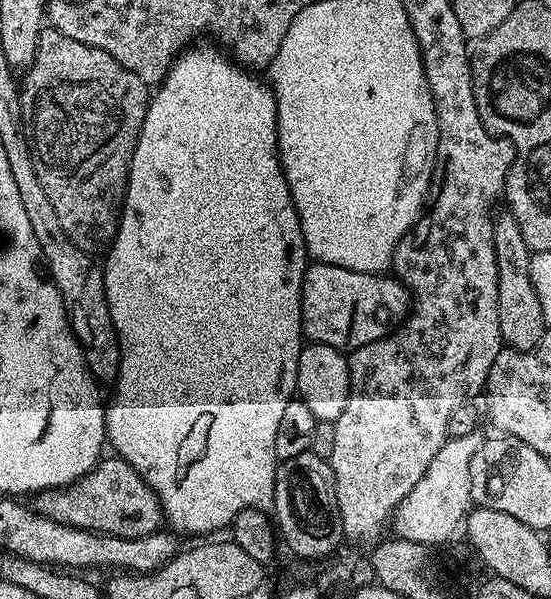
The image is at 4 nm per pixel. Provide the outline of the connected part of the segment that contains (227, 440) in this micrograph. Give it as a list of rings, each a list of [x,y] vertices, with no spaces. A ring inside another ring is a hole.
[[[202,43],[191,44],[174,58],[166,77],[153,90],[150,106],[146,109],[144,123],[140,127],[138,142],[132,151],[130,170],[126,176],[126,197],[122,201],[122,215],[118,218],[118,230],[114,236],[114,242],[111,243],[109,249],[105,250],[106,265],[101,266],[106,298],[108,299],[108,311],[112,311],[112,323],[116,327],[118,342],[120,343],[120,371],[118,372],[117,381],[113,382],[112,385],[114,398],[111,401],[109,398],[106,405],[106,439],[109,448],[117,456],[123,457],[134,468],[136,475],[140,475],[140,479],[144,479],[144,483],[148,483],[148,487],[152,487],[152,491],[158,497],[158,502],[162,504],[162,515],[165,524],[178,535],[183,535],[182,533],[210,533],[206,535],[214,535],[217,534],[214,533],[217,529],[225,530],[230,522],[236,519],[236,515],[240,515],[240,511],[253,507],[266,507],[271,504],[272,482],[276,479],[276,470],[278,470],[280,464],[276,455],[276,427],[280,423],[280,418],[284,416],[284,407],[288,407],[288,403],[295,396],[298,388],[296,367],[300,363],[300,351],[304,344],[302,284],[308,268],[308,254],[302,228],[300,227],[300,219],[296,207],[292,203],[292,195],[288,191],[288,183],[284,179],[284,171],[278,158],[278,120],[276,119],[274,91],[269,84],[264,83],[263,78],[262,81],[258,78],[261,76],[255,75],[235,63],[221,48],[215,47],[213,44],[210,44],[211,46],[198,44]]]

